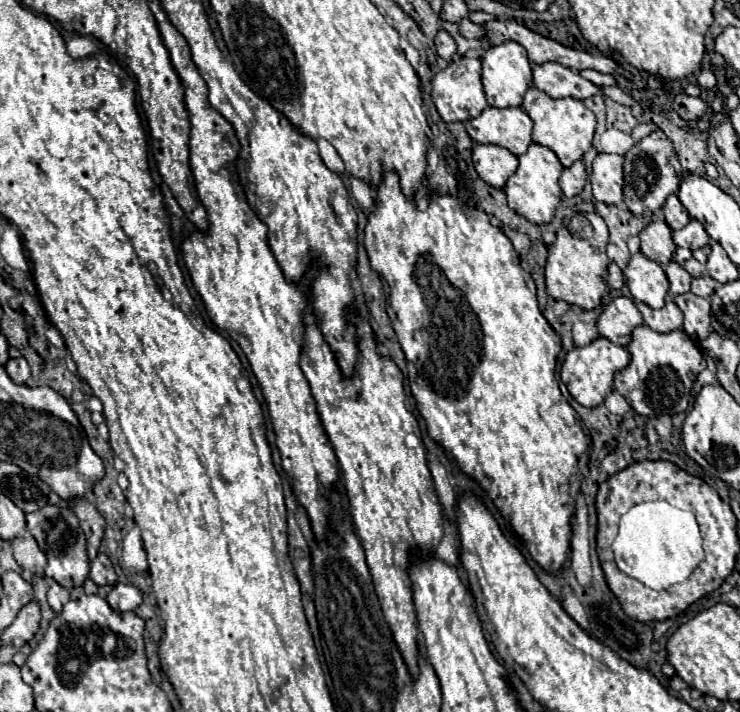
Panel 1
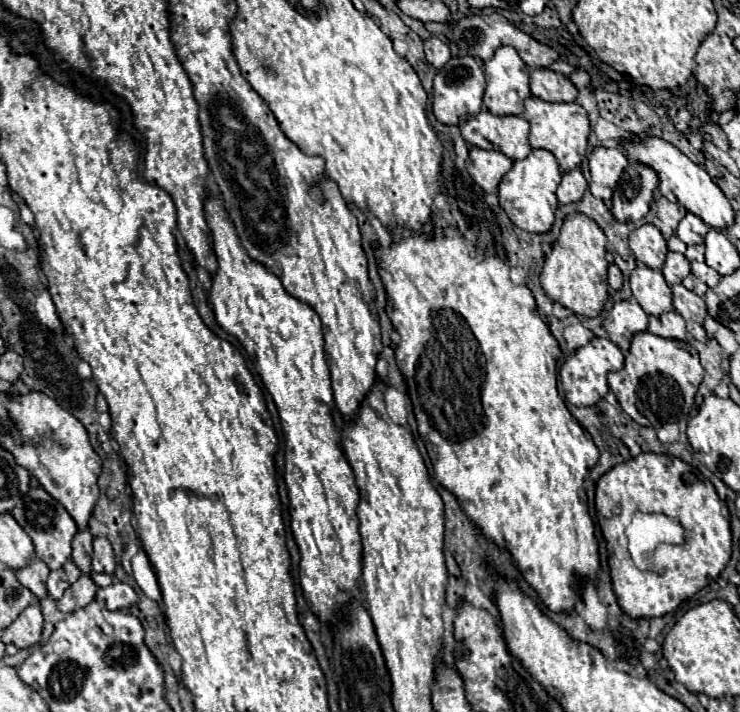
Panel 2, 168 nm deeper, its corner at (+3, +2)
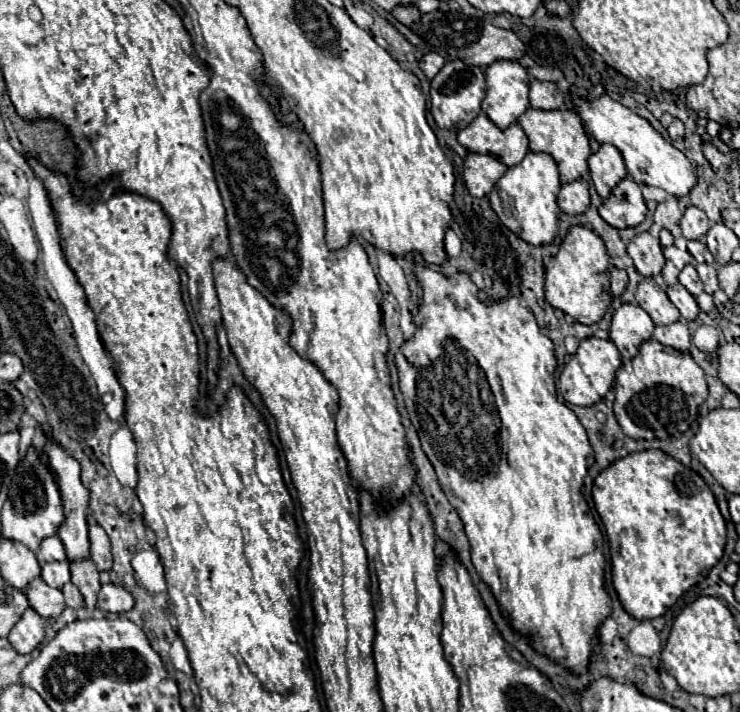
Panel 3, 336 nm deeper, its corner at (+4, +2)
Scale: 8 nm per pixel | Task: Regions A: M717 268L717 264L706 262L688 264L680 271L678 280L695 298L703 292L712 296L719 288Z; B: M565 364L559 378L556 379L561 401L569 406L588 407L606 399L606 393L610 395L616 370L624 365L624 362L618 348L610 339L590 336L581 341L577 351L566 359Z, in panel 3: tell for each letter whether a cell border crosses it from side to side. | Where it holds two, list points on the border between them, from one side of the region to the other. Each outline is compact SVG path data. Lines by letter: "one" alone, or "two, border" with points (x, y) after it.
A: two, border (694, 264), (698, 278), (704, 291)
B: one

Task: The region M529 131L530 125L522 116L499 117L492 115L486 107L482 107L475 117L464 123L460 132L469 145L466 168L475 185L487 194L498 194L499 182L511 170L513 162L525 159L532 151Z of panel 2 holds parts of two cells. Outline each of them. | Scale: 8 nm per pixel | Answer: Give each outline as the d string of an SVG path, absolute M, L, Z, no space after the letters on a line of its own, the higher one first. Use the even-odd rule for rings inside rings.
M486 107L460 128L469 147L501 151L513 162L525 159L531 153L529 131L530 125L522 116L499 117L492 115Z
M468 148L466 161L467 173L482 191L487 194L498 194L501 178L511 170L513 161L501 151Z

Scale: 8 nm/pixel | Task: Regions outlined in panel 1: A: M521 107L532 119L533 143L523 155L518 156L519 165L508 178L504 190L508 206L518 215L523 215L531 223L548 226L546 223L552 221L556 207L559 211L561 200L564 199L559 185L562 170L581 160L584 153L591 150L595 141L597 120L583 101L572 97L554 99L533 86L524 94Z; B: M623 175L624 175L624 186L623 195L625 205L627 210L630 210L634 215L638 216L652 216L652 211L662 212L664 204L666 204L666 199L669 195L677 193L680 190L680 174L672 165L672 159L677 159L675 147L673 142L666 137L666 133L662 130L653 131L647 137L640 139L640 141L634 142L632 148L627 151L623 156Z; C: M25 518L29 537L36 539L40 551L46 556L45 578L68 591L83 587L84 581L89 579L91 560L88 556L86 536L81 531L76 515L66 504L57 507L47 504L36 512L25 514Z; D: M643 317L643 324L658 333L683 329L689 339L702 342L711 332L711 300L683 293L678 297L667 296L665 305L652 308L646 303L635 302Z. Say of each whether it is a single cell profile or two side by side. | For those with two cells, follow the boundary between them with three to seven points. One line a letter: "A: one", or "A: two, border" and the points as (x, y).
A: two, border (533, 143), (537, 142), (546, 146), (564, 167)
B: one
C: one
D: two, border (673, 298), (673, 302), (682, 315), (682, 328)

